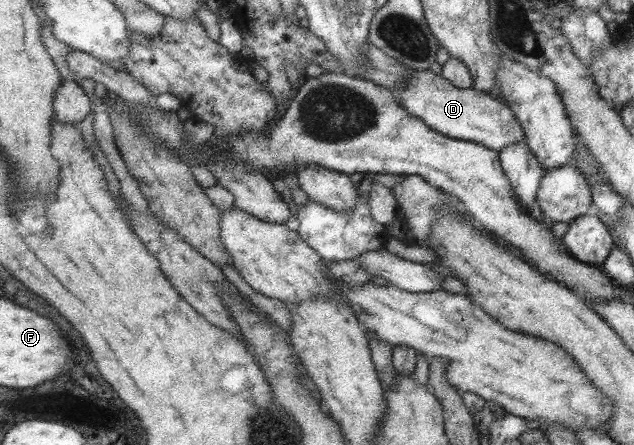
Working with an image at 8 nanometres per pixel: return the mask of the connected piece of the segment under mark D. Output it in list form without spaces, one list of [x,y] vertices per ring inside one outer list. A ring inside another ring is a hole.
[[[416,71],[396,88],[390,88],[408,114],[422,119],[432,130],[448,138],[480,143],[488,150],[499,151],[516,141],[524,141],[523,129],[506,103],[496,94],[452,86],[448,79],[432,71]]]

